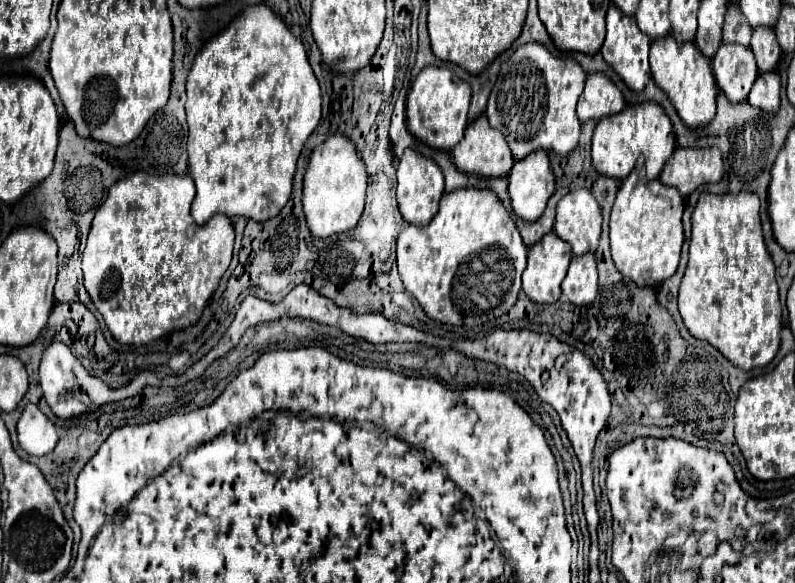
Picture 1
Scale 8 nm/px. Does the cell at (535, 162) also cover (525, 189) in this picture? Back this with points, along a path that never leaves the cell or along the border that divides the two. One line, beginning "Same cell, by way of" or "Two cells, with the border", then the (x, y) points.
Same cell, by way of (530, 174)

